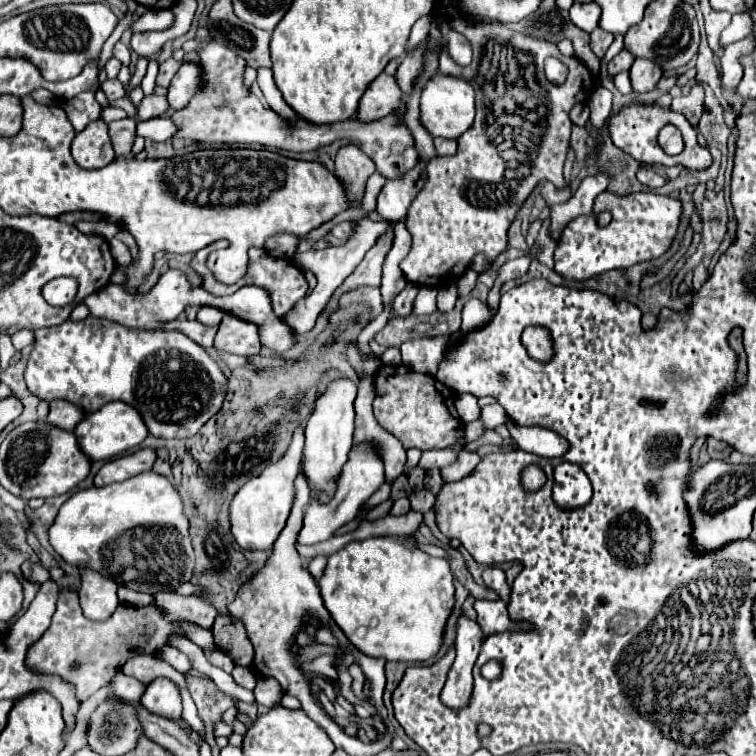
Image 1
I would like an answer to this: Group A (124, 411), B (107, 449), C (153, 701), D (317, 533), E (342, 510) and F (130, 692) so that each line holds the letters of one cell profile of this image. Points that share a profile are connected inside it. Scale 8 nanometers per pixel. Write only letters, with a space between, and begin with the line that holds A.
A B
C
D E
F

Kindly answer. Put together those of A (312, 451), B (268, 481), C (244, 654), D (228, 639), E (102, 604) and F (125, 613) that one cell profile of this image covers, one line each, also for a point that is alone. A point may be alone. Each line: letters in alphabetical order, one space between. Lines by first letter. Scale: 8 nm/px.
A
B
C D
E
F

